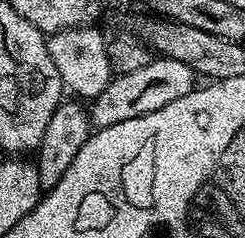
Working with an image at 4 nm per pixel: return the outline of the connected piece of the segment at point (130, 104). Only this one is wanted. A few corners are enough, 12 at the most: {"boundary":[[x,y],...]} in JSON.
{"boundary":[[160,55],[91,98],[96,129],[150,115],[197,85],[193,66]]}

